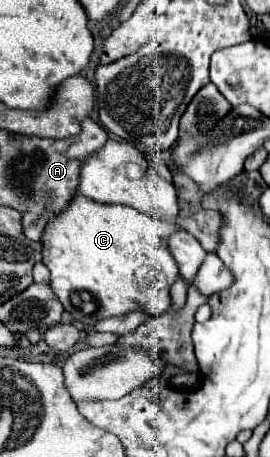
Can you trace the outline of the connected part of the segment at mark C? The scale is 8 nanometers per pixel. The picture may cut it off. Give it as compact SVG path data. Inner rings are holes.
M77 194L69 208L55 220L51 220L43 232L43 264L51 270L49 286L61 300L63 308L83 324L93 326L99 320L111 316L123 316L129 312L147 312L149 316L161 316L171 306L171 284L177 280L179 270L173 254L169 252L167 238L179 230L177 224L155 220L141 214L129 206L117 204L97 204L89 198Z

